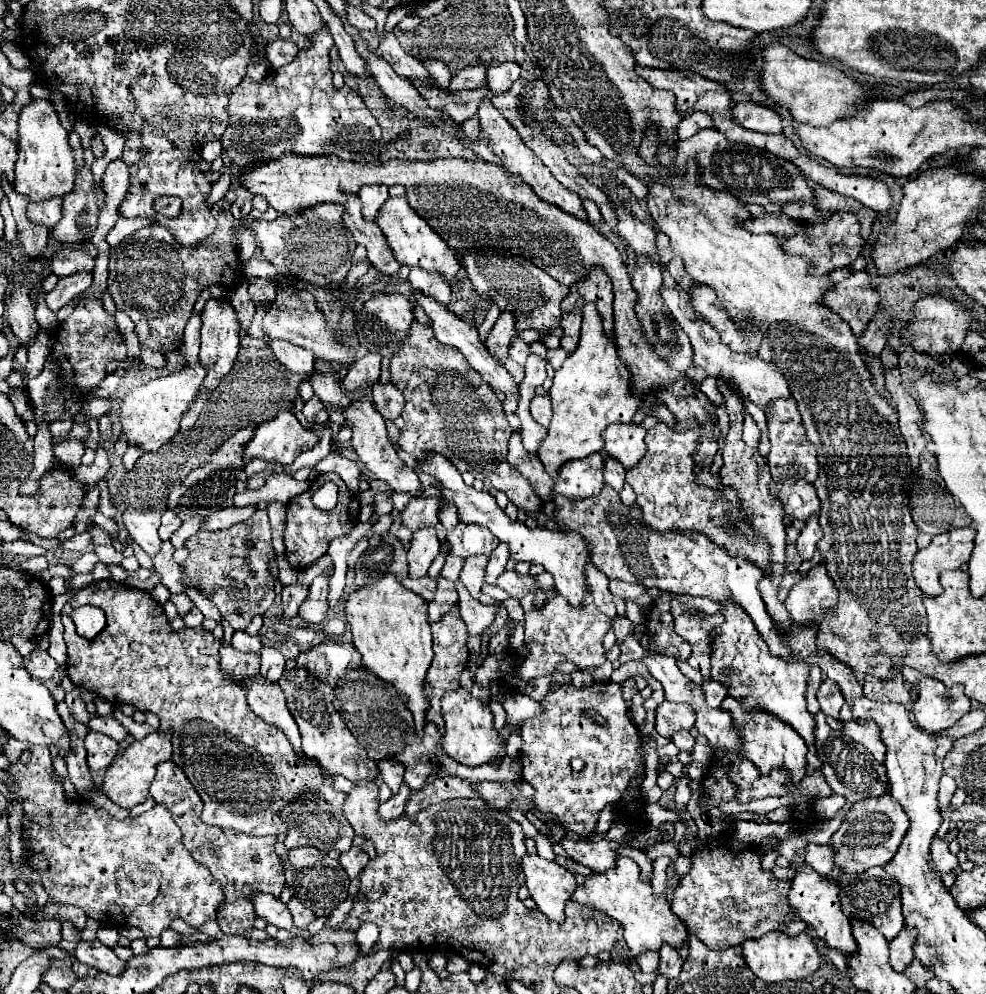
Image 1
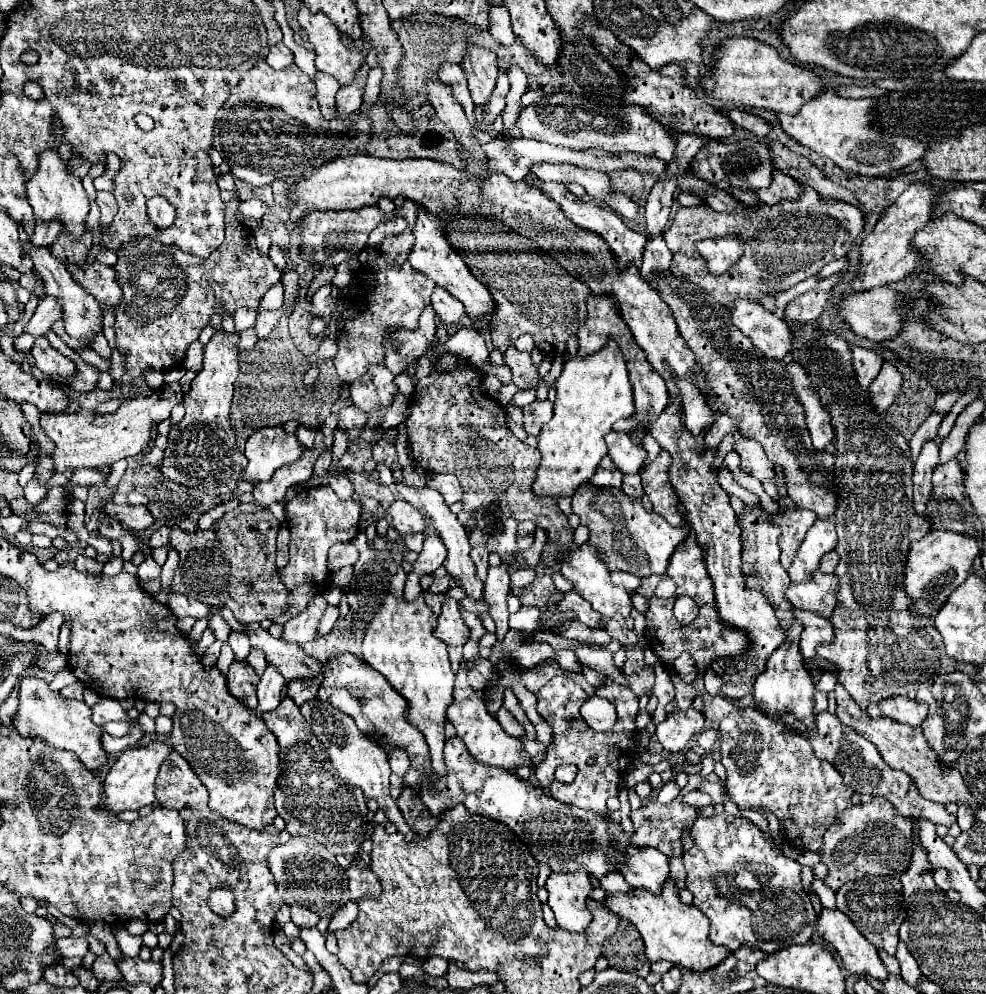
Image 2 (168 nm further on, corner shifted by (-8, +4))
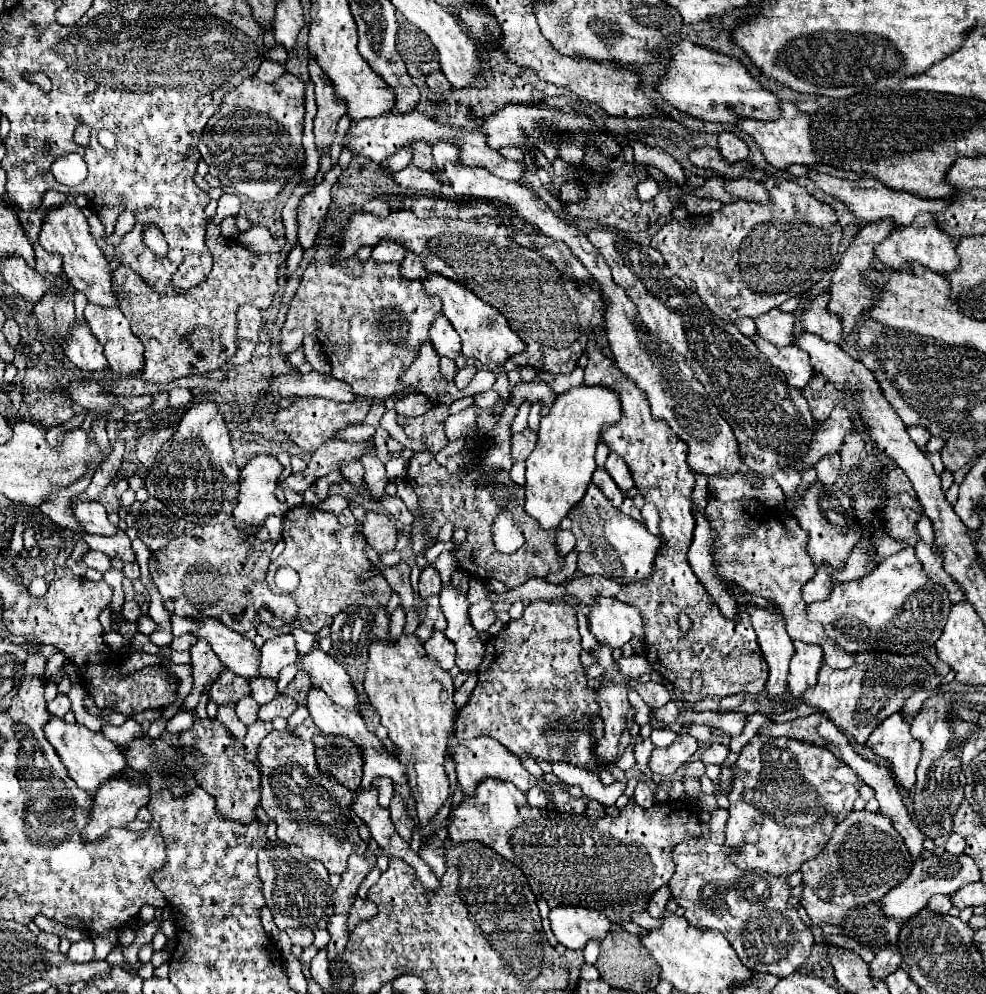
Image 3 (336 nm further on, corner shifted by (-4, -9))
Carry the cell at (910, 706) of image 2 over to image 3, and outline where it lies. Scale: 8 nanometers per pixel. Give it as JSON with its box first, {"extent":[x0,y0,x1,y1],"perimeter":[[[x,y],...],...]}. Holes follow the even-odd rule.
{"extent":[866,713,920,789],"perimeter":[[[900,713],[886,717],[868,737],[866,745],[892,763],[898,781],[906,789],[914,785],[916,765],[920,761],[920,741],[910,735],[910,725]]]}

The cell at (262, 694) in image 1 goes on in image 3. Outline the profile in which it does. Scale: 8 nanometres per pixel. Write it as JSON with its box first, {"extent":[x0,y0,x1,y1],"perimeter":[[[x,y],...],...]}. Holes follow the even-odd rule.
{"extent":[258,729,366,875],"perimeter":[[[288,729],[286,731],[270,731],[258,749],[260,759],[260,771],[262,771],[262,809],[266,815],[276,823],[276,833],[280,841],[298,845],[304,855],[318,859],[324,863],[328,873],[342,875],[346,871],[348,857],[354,849],[362,855],[366,849],[366,843],[358,835],[358,825],[354,823],[350,815],[350,805],[353,801],[353,793],[338,783],[328,773],[322,773],[314,755],[314,743],[300,743]]]}

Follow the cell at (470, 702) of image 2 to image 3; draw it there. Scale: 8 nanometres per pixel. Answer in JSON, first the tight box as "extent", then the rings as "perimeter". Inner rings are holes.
{"extent":[448,729,538,795],"perimeter":[[[452,729],[452,733],[448,735],[448,751],[450,751],[450,757],[452,757],[454,767],[456,767],[458,783],[462,785],[464,793],[468,793],[468,795],[474,793],[474,789],[476,789],[478,781],[482,781],[482,777],[496,777],[496,779],[502,779],[502,781],[510,781],[524,793],[538,783],[538,779],[532,777],[520,765],[520,759],[514,757],[508,749],[504,749],[504,745],[500,745],[494,737],[474,737],[474,739],[462,741],[462,739],[456,737],[456,731]]]}

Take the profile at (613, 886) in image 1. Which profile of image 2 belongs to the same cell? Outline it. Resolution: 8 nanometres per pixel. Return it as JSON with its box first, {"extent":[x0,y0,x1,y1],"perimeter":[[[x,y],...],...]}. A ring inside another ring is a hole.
{"extent":[606,878,730,972],"perimeter":[[[670,878],[664,882],[660,896],[644,890],[634,890],[634,894],[610,894],[606,898],[606,906],[614,914],[628,918],[638,928],[646,944],[646,958],[650,962],[670,960],[686,970],[706,972],[718,966],[730,954],[728,948],[722,948],[708,938],[710,920],[696,906],[684,904],[680,900],[678,890]]]}

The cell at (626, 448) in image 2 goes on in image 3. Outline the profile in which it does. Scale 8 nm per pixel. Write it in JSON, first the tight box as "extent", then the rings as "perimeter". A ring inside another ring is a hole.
{"extent":[604,453,634,493],"perimeter":[[[610,453],[608,459],[606,459],[604,469],[610,473],[610,477],[616,481],[616,485],[618,485],[618,489],[620,489],[622,493],[626,493],[630,487],[634,487],[634,479],[630,477],[632,473],[630,473],[626,461],[624,461],[620,455]]]}

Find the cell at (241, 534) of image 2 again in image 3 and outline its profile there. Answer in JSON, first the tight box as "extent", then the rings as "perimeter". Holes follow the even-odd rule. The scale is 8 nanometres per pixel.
{"extent":[150,521,298,633],"perimeter":[[[232,521],[188,527],[184,535],[152,553],[150,577],[170,615],[214,617],[236,633],[246,633],[260,623],[272,629],[282,629],[294,623],[298,609],[290,595],[276,595],[266,583],[272,549],[272,541],[244,535]]]}

